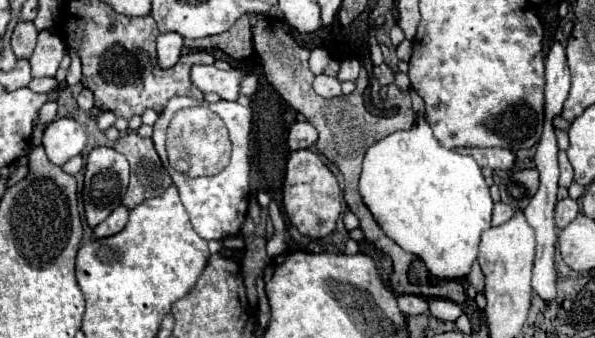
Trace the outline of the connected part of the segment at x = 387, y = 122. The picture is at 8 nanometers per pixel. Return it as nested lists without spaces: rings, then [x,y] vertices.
[[[253,16],[253,42],[255,42],[255,52],[261,56],[263,60],[263,72],[267,76],[267,80],[273,84],[273,88],[283,96],[283,100],[297,112],[301,112],[309,124],[313,124],[319,132],[319,138],[317,138],[317,150],[327,158],[331,160],[343,174],[343,198],[349,206],[349,210],[359,218],[359,228],[363,230],[365,234],[365,240],[375,244],[383,254],[389,254],[391,260],[393,260],[393,280],[395,280],[395,286],[391,286],[397,294],[411,294],[415,292],[415,296],[423,296],[423,298],[433,298],[437,290],[445,290],[445,284],[439,282],[437,286],[427,286],[427,288],[421,288],[421,286],[411,285],[411,282],[407,280],[407,272],[409,272],[409,266],[411,262],[415,260],[413,254],[407,254],[405,250],[401,250],[395,242],[391,242],[383,230],[375,224],[371,212],[367,212],[367,206],[363,204],[359,192],[357,192],[357,180],[359,180],[359,172],[361,172],[361,162],[363,162],[363,156],[367,152],[367,148],[375,142],[375,140],[381,140],[383,136],[389,136],[391,132],[397,132],[397,130],[407,130],[413,126],[415,122],[415,112],[411,108],[411,104],[399,104],[399,112],[395,114],[373,114],[369,110],[369,104],[365,102],[365,90],[369,86],[369,74],[365,72],[365,68],[361,70],[359,78],[357,78],[357,90],[351,92],[349,96],[345,98],[321,98],[315,94],[313,90],[313,72],[309,70],[309,50],[301,48],[295,44],[293,36],[289,34],[287,26],[285,24],[275,24],[275,26],[269,26],[267,20],[263,16]]]

